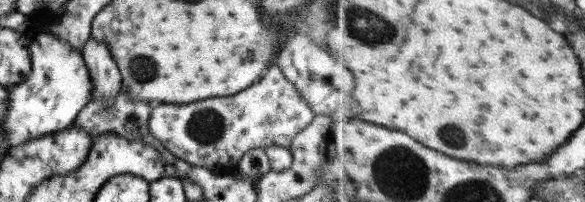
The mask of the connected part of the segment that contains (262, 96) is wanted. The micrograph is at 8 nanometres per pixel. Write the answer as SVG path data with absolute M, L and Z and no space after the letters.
M272 66L266 78L262 78L258 84L252 84L244 92L228 96L228 100L214 98L214 100L200 100L194 104L154 104L148 120L148 129L179 159L206 169L227 172L234 170L238 161L249 150L266 149L272 145L289 147L292 138L313 122L315 116L315 112L301 97L294 84L284 77L278 66Z

